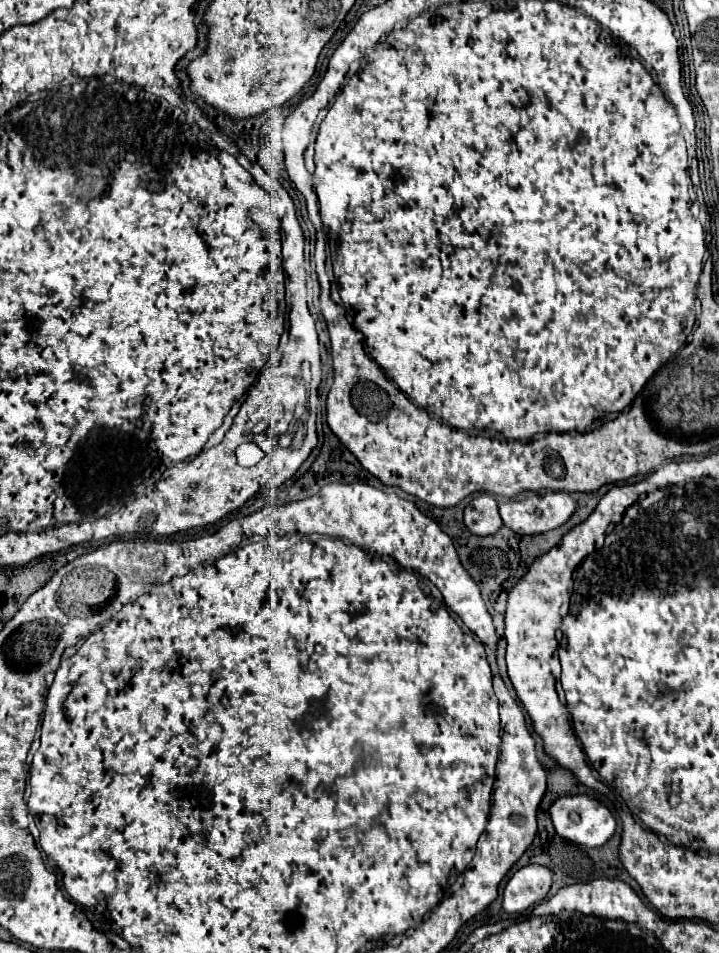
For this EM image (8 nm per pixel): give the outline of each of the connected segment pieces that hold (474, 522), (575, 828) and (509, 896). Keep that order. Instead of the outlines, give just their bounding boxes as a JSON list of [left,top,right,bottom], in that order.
[[465,495,503,537],[549,793,617,847],[503,865,551,913]]

